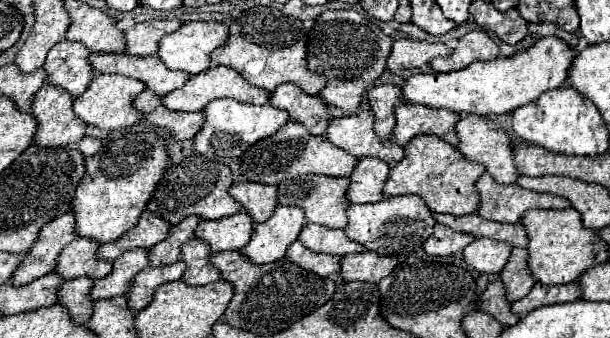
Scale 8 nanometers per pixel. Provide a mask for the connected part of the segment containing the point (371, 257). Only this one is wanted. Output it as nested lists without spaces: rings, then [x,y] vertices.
[[[371,251],[345,255],[341,259],[341,279],[343,283],[351,281],[365,281],[365,283],[379,283],[383,277],[387,277],[393,267],[397,265],[397,259],[393,257],[381,257]]]

